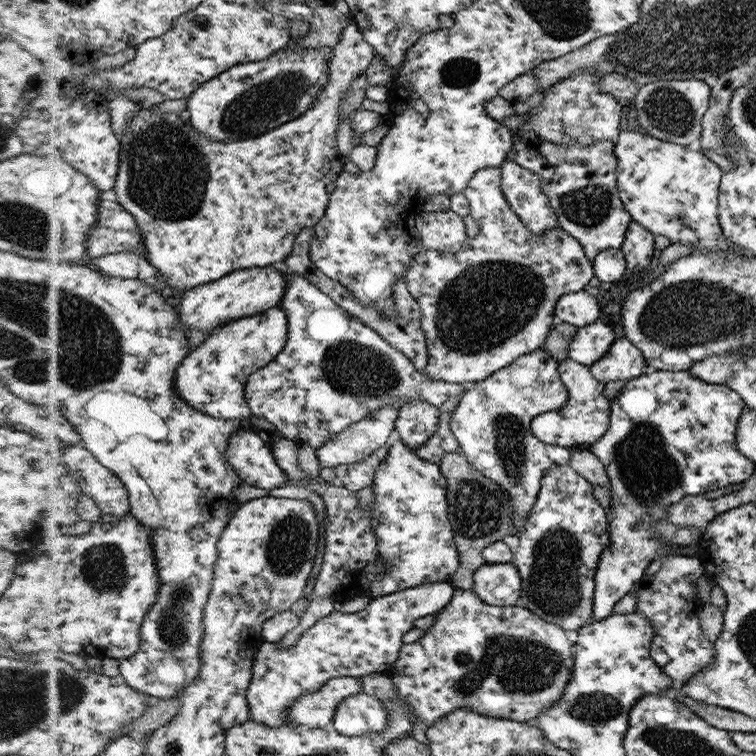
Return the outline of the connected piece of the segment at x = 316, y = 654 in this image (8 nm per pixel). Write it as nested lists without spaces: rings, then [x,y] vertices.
[[[446,581],[426,583],[414,588],[404,589],[398,593],[392,593],[380,597],[370,597],[366,606],[357,607],[355,610],[339,610],[321,618],[302,632],[292,648],[282,648],[279,643],[266,641],[260,654],[256,658],[256,674],[252,688],[248,690],[248,702],[252,706],[252,718],[256,723],[268,727],[294,726],[290,722],[290,706],[296,704],[297,698],[306,693],[316,693],[328,683],[328,680],[339,677],[351,677],[360,679],[374,672],[383,673],[392,664],[396,663],[402,650],[402,636],[415,628],[415,620],[426,615],[439,613],[451,598],[455,596],[455,586]]]

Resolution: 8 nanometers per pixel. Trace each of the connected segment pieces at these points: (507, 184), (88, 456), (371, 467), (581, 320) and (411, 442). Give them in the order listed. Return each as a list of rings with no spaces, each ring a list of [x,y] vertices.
[[[507,159],[502,162],[500,170],[504,199],[508,200],[510,209],[519,215],[528,231],[540,235],[556,229],[558,215],[547,194],[543,193],[540,176]]]
[[[84,444],[70,448],[66,455],[68,465],[83,486],[84,494],[94,497],[105,514],[119,518],[132,512],[131,494],[127,483],[111,468],[108,468]]]
[[[390,446],[380,448],[364,457],[360,462],[337,466],[335,468],[335,482],[356,492],[371,487],[374,482],[376,467],[387,457],[388,448]]]
[[[585,291],[568,293],[562,296],[556,306],[558,322],[575,327],[585,327],[599,320],[602,304]]]
[[[410,401],[399,407],[395,429],[401,442],[413,451],[424,446],[439,428],[436,406],[426,401]]]

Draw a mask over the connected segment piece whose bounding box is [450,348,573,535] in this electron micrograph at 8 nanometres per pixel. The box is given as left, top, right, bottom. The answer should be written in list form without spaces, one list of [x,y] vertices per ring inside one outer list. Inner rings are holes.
[[[538,348],[491,374],[486,381],[472,384],[461,394],[459,405],[451,414],[451,430],[463,455],[509,496],[516,535],[525,529],[544,472],[553,466],[568,465],[571,460],[572,449],[540,442],[531,430],[534,418],[562,408],[568,400],[567,386],[559,377],[558,368],[559,360]]]

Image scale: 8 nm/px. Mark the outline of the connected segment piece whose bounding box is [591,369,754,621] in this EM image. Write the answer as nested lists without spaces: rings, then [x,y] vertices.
[[[690,369],[680,370],[675,373],[668,370],[658,370],[652,372],[652,374],[642,374],[639,377],[628,379],[626,384],[619,390],[619,393],[611,400],[610,424],[608,425],[607,431],[604,433],[604,436],[601,436],[597,442],[591,446],[591,453],[606,467],[608,478],[610,479],[610,516],[612,516],[612,518],[610,518],[611,546],[602,552],[602,557],[599,558],[598,569],[596,569],[596,582],[598,584],[596,585],[595,592],[595,616],[593,617],[597,621],[612,616],[614,605],[623,596],[631,592],[634,583],[643,577],[651,561],[662,556],[662,554],[667,554],[667,552],[669,552],[669,554],[677,554],[675,548],[684,547],[669,545],[668,543],[664,543],[660,537],[647,533],[648,531],[646,529],[654,528],[653,526],[655,526],[656,522],[664,522],[667,508],[671,508],[672,505],[680,504],[680,500],[685,496],[700,495],[709,490],[718,490],[718,488],[724,488],[724,486],[728,486],[728,484],[742,484],[744,480],[748,480],[748,478],[754,474],[754,462],[752,462],[752,459],[749,459],[746,455],[740,453],[739,450],[736,450],[739,418],[741,414],[743,414],[745,407],[746,403],[731,387],[724,386],[723,384],[704,382],[696,378],[694,374],[691,374]]]

